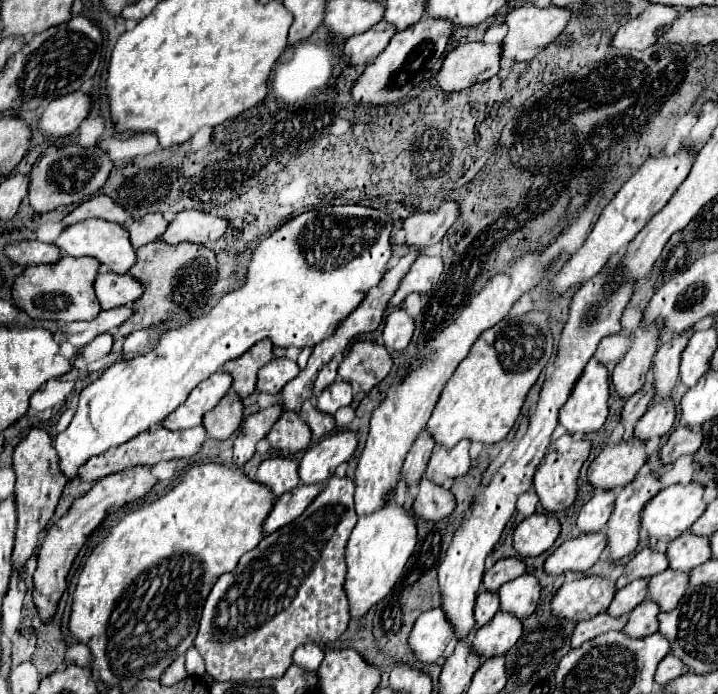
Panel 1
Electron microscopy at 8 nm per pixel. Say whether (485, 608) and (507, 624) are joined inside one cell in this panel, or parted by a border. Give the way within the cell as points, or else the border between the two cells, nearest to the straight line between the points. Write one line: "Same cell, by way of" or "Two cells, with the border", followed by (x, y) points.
Two cells, with the border (480, 627), (487, 625), (492, 620), (492, 617), (494, 617), (494, 615), (496, 615), (496, 613), (499, 610)

